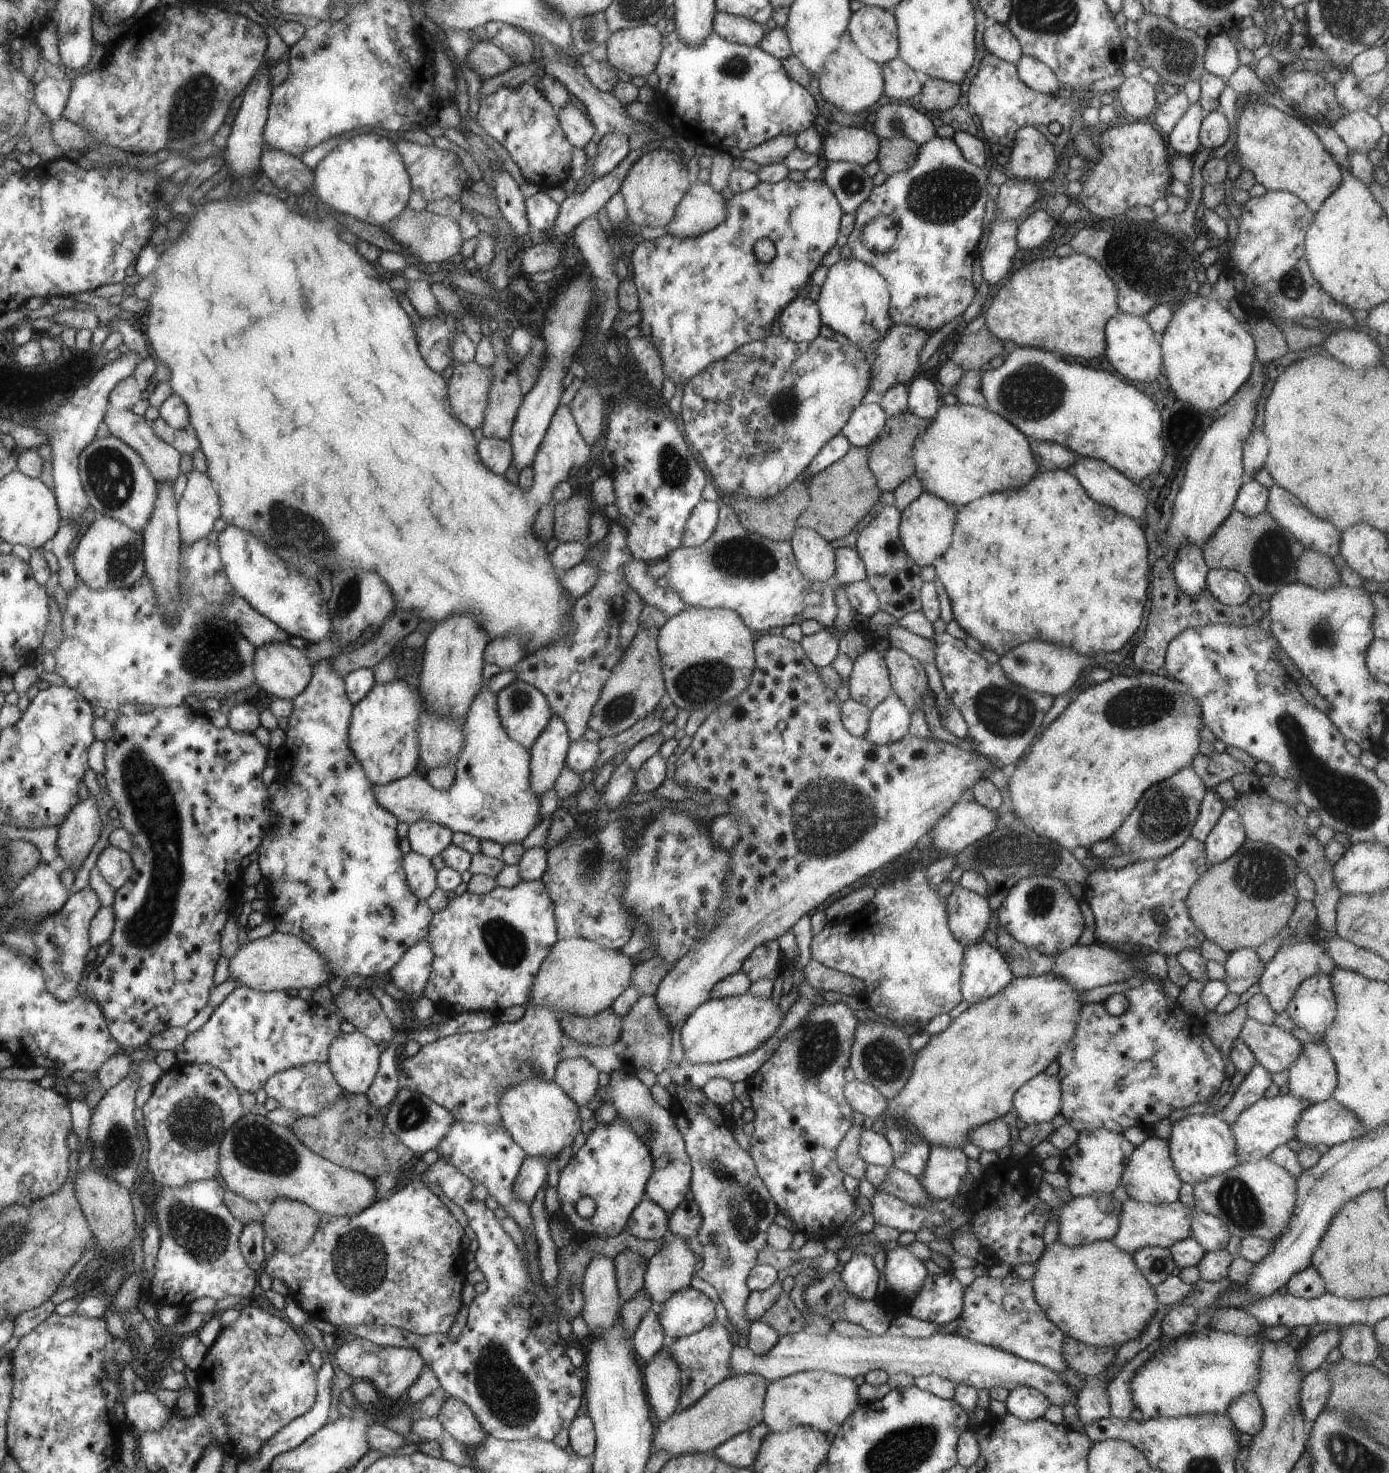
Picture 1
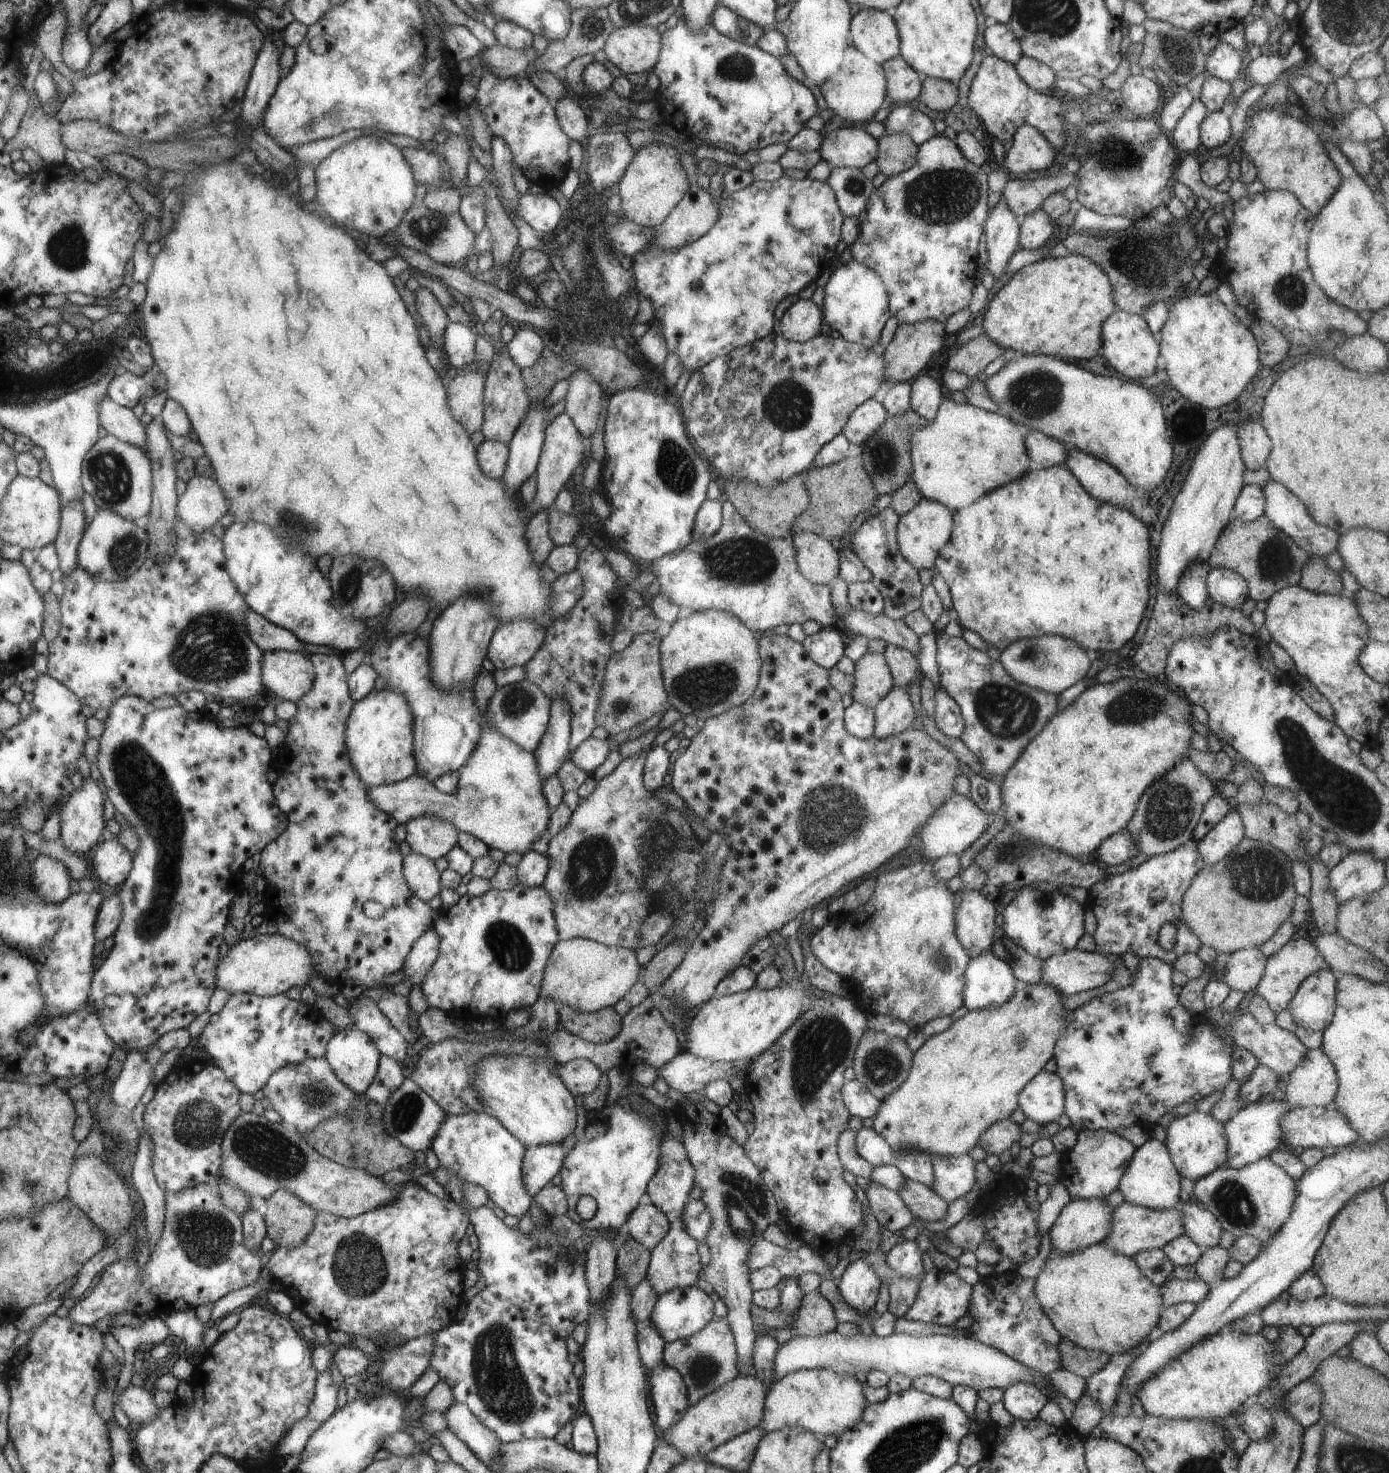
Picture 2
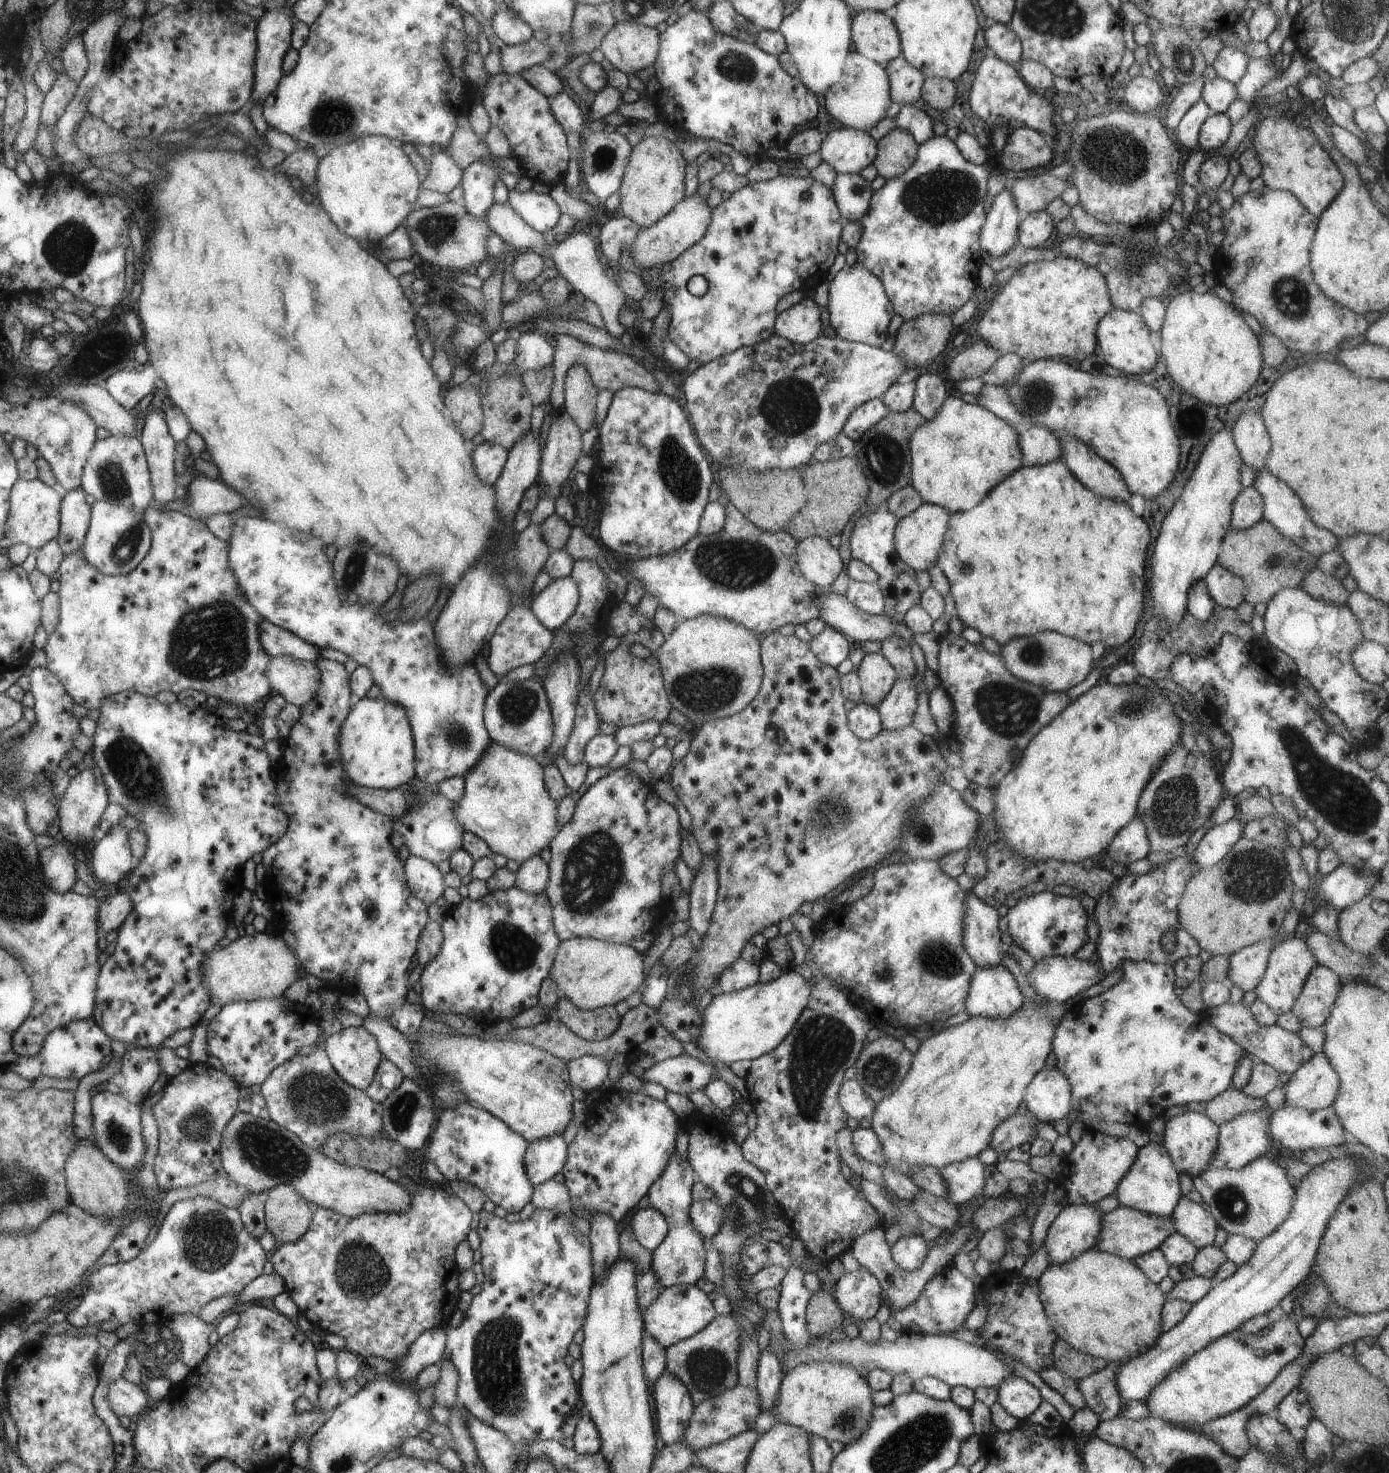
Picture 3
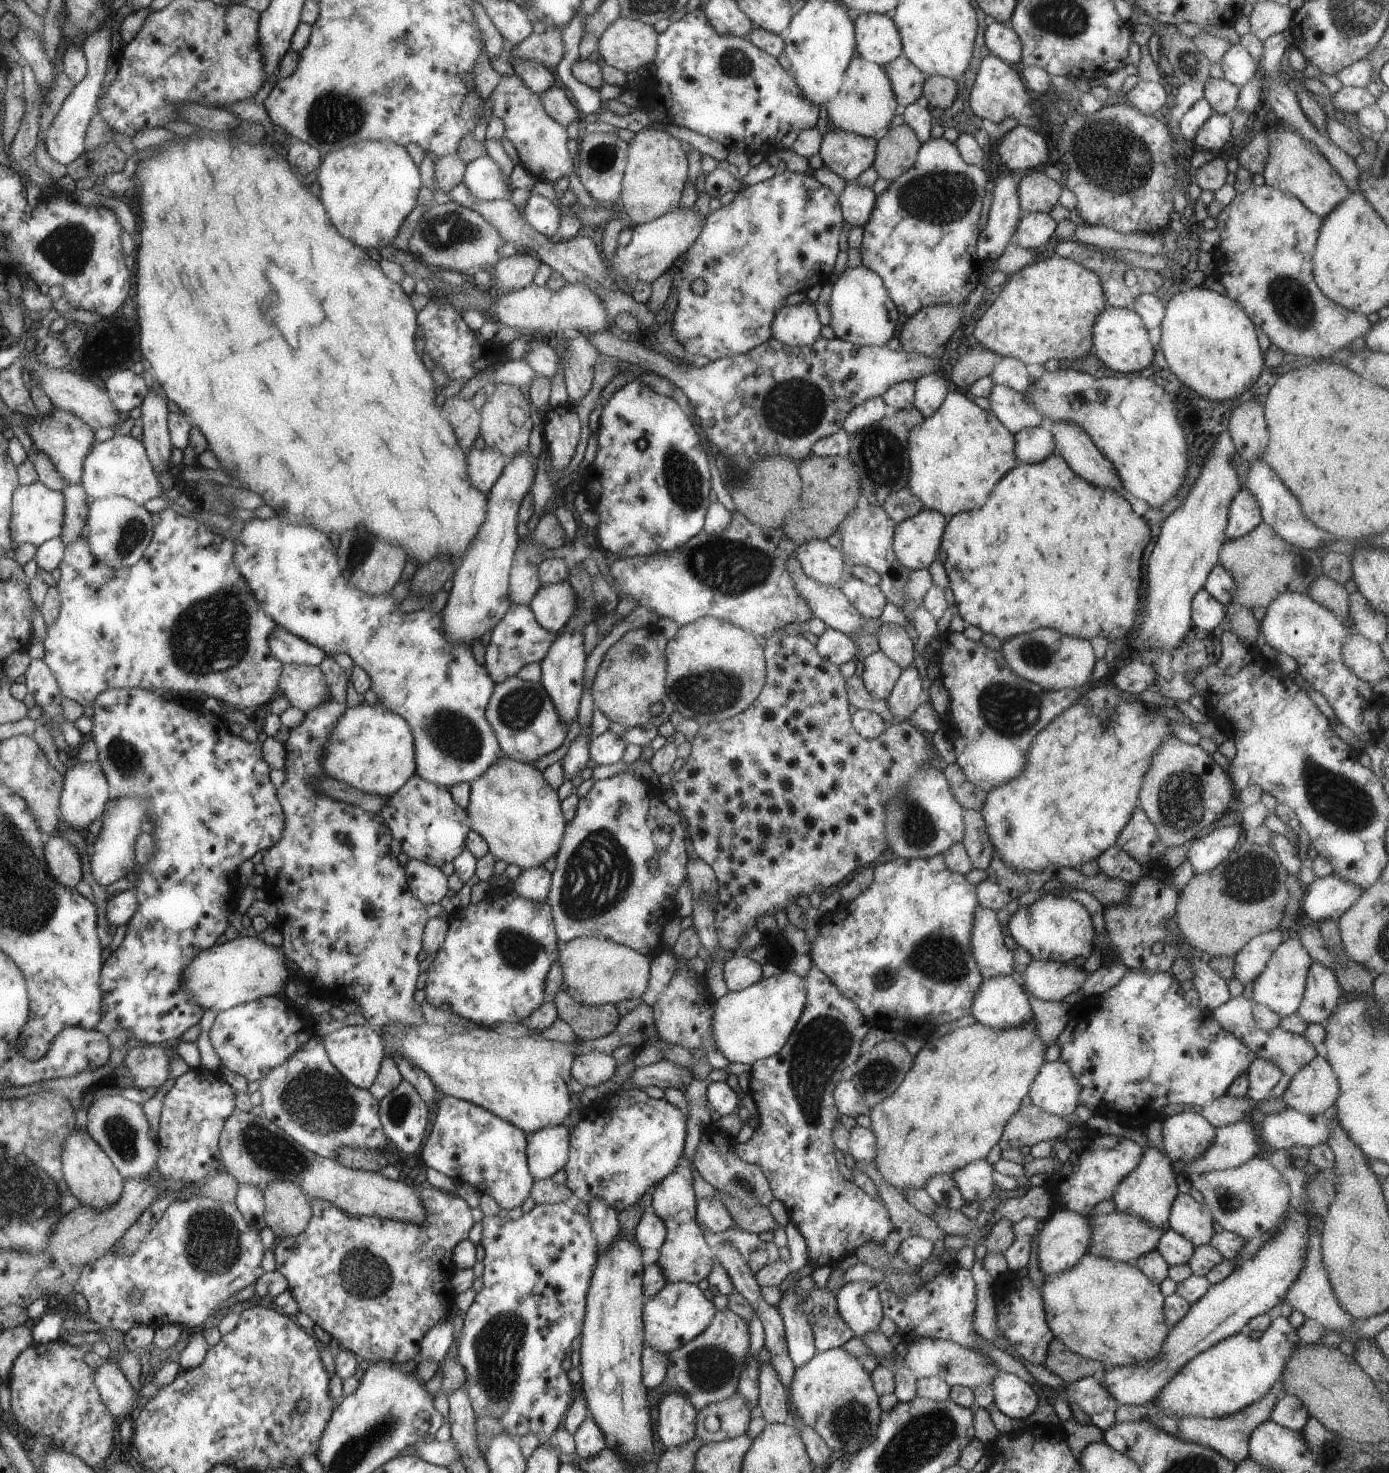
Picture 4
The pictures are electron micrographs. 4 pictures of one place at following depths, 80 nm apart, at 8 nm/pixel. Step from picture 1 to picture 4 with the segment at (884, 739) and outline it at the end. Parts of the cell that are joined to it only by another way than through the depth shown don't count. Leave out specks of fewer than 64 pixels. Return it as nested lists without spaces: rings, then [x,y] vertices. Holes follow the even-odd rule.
[[[915,666],[902,670],[888,695],[888,708],[896,723],[911,721],[910,715],[920,706],[922,680]]]

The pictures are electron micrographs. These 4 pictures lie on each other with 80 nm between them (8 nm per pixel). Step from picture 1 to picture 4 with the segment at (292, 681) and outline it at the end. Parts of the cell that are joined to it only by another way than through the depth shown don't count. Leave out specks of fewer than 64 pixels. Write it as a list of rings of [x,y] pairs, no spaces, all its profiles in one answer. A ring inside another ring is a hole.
[[[286,663],[281,670],[279,687],[291,706],[305,713],[331,697],[325,673],[314,665]]]

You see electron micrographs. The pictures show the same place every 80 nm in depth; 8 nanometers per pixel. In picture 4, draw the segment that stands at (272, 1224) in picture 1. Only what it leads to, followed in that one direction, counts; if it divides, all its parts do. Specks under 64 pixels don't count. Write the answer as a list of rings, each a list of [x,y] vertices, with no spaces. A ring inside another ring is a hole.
[[[273,1180],[272,1183],[267,1184],[267,1188],[263,1190],[263,1197],[265,1200],[265,1226],[272,1229],[277,1239],[284,1237],[295,1237],[306,1230],[311,1222],[308,1198],[302,1194],[301,1185],[294,1183]]]

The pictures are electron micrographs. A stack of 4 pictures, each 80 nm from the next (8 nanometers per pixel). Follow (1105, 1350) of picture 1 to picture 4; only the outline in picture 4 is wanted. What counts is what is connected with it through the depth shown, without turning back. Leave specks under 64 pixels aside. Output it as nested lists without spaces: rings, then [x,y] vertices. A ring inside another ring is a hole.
[[[1054,1337],[1048,1345],[1044,1366],[1055,1372],[1062,1381],[1071,1383],[1096,1373],[1102,1373],[1106,1366],[1101,1362],[1072,1352],[1060,1339]]]

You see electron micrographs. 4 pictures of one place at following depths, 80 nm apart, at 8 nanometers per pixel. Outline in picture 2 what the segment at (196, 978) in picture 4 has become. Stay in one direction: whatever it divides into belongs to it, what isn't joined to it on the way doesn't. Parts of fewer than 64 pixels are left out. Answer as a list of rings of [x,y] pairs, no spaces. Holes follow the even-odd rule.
[[[280,933],[273,935],[254,935],[242,939],[229,948],[227,956],[218,963],[217,985],[222,991],[234,993],[254,993],[258,996],[274,996],[285,993],[292,986],[303,988],[314,978],[315,962],[309,950],[298,941],[292,940]]]

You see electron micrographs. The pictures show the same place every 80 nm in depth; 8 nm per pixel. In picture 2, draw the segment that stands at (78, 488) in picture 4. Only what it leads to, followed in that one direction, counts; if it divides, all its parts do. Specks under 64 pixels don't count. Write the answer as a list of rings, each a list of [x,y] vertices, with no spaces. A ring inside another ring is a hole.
[[[81,500],[63,506],[61,531],[52,542],[64,575],[69,575],[77,567],[77,548],[85,531],[83,510]]]

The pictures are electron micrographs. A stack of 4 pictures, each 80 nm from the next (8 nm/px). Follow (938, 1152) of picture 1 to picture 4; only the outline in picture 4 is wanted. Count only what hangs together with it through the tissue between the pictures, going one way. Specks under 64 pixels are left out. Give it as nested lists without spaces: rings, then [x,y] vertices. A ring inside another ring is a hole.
[[[980,1159],[957,1168],[951,1174],[964,1201],[968,1204],[975,1200],[980,1202],[998,1192],[992,1182],[992,1169],[993,1166],[986,1159]]]

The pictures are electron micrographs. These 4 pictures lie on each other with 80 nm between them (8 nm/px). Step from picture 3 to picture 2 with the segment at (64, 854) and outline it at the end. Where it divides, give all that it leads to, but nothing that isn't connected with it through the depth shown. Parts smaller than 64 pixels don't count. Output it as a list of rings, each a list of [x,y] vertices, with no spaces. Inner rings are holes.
[[[38,855],[31,864],[31,880],[38,895],[47,903],[61,903],[70,896],[70,880],[68,870],[60,868],[60,862],[46,860],[46,855]]]

